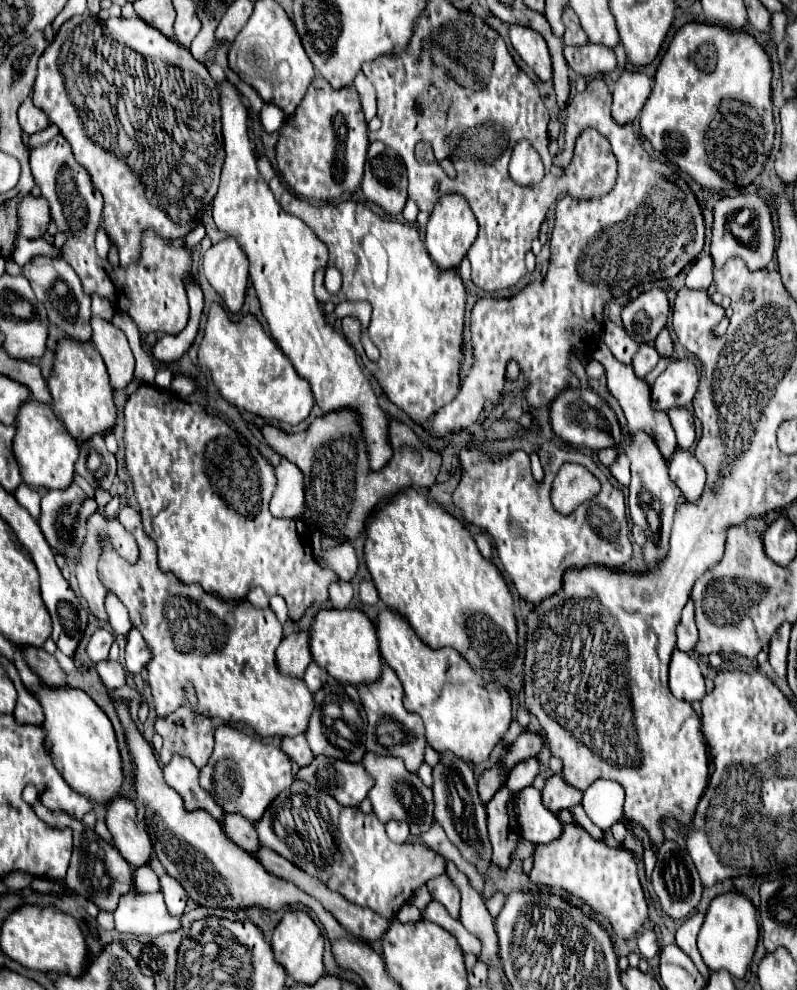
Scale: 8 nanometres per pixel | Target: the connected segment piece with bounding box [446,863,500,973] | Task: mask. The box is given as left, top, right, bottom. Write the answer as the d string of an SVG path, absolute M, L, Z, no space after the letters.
M448 863L446 865L446 873L448 877L452 877L452 881L456 883L456 887L462 893L462 909L460 909L460 921L466 925L466 929L470 933L474 933L476 937L480 937L482 941L482 953L480 959L492 959L496 971L500 973L500 959L496 957L496 933L494 933L494 919L488 913L488 909L484 907L484 899L470 887L466 875L462 875L460 871L456 871L456 865Z

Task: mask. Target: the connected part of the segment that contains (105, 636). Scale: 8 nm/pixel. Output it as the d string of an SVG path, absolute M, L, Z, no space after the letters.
M98 629L98 631L92 635L90 643L88 643L88 655L90 655L90 659L92 659L94 663L108 659L108 651L110 651L112 641L114 641L112 633L108 633L108 631L104 631L104 629Z

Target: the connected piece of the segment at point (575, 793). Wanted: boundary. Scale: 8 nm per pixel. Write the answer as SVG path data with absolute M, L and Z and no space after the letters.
M554 775L546 779L546 787L542 789L542 801L552 813L558 813L562 809L570 809L582 803L582 793L578 789L572 789L570 785L564 785L560 775Z

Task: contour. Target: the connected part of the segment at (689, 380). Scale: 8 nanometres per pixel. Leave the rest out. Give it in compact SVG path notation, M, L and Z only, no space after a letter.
M672 359L650 387L652 407L668 411L692 403L698 389L698 369L690 359Z

